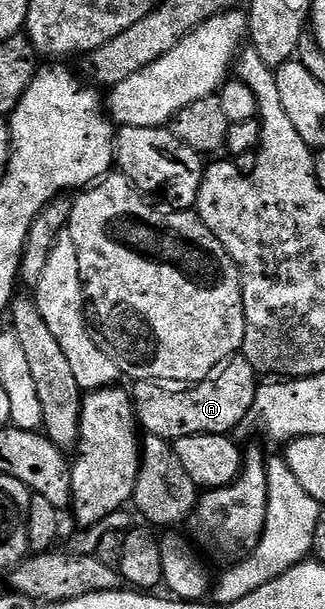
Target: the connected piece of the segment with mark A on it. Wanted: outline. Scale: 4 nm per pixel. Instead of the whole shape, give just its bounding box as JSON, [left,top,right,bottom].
[130,357,258,441]

